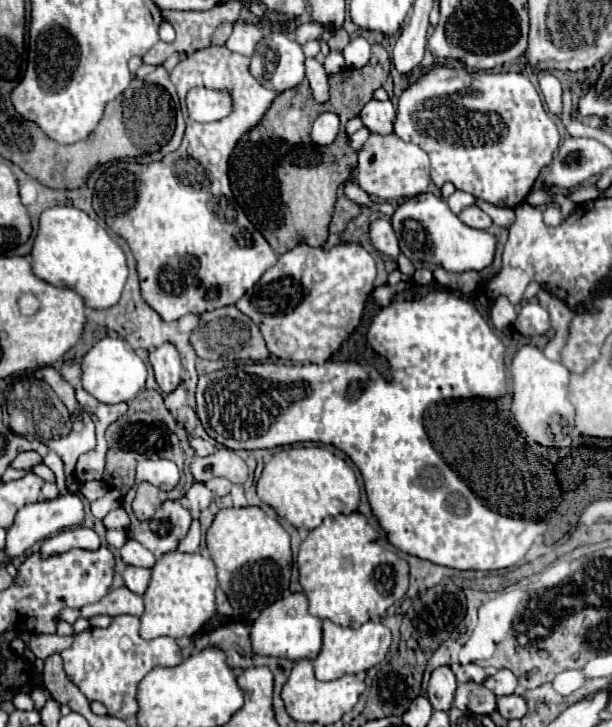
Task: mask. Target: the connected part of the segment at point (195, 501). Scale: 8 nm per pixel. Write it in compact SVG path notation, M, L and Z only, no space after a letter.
M193 483L193 487L185 493L185 505L189 507L189 511L193 515L197 515L203 509L207 509L211 499L213 499L213 493L203 483Z

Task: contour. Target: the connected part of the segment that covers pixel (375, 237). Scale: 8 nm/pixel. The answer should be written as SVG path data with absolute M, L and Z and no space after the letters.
M387 217L375 219L369 225L369 239L371 239L371 245L379 253L385 253L389 257L397 257L399 255L399 243L397 243L397 237L393 233L391 221Z

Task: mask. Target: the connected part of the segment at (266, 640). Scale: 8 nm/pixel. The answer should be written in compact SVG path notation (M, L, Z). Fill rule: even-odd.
M293 593L287 599L279 599L267 609L263 609L261 617L251 625L251 643L257 655L285 657L291 661L313 661L323 645L323 621L309 613L307 597L303 593Z

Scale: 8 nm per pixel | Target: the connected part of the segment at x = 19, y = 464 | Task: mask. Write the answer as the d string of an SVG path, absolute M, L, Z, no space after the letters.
M25 451L25 453L19 453L11 465L15 469L33 469L39 463L43 463L43 457L37 451Z

